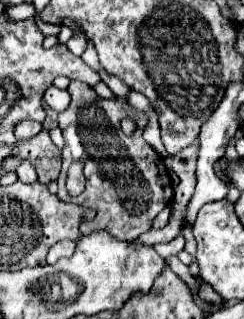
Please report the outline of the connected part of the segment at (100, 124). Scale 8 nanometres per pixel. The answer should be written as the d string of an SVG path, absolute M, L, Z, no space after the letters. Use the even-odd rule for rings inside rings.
M70 81L68 93L72 97L70 107L58 115L58 125L66 141L62 149L58 197L96 209L96 219L80 225L82 233L90 235L92 231L108 231L120 241L134 241L152 229L154 217L170 203L174 195L174 187L162 157L142 139L146 117L126 103L122 105L120 101L98 97L90 85L80 81ZM124 117L134 117L138 123L138 129L132 137L124 135L120 129L120 121ZM76 161L82 161L84 165L86 189L78 197L68 197L66 173L68 167Z

